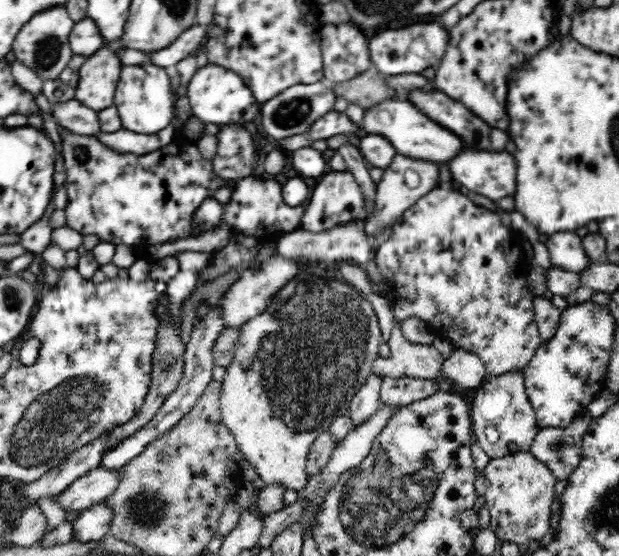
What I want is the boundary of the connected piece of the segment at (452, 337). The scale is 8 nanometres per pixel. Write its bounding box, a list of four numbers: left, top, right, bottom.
[374,187,544,377]

